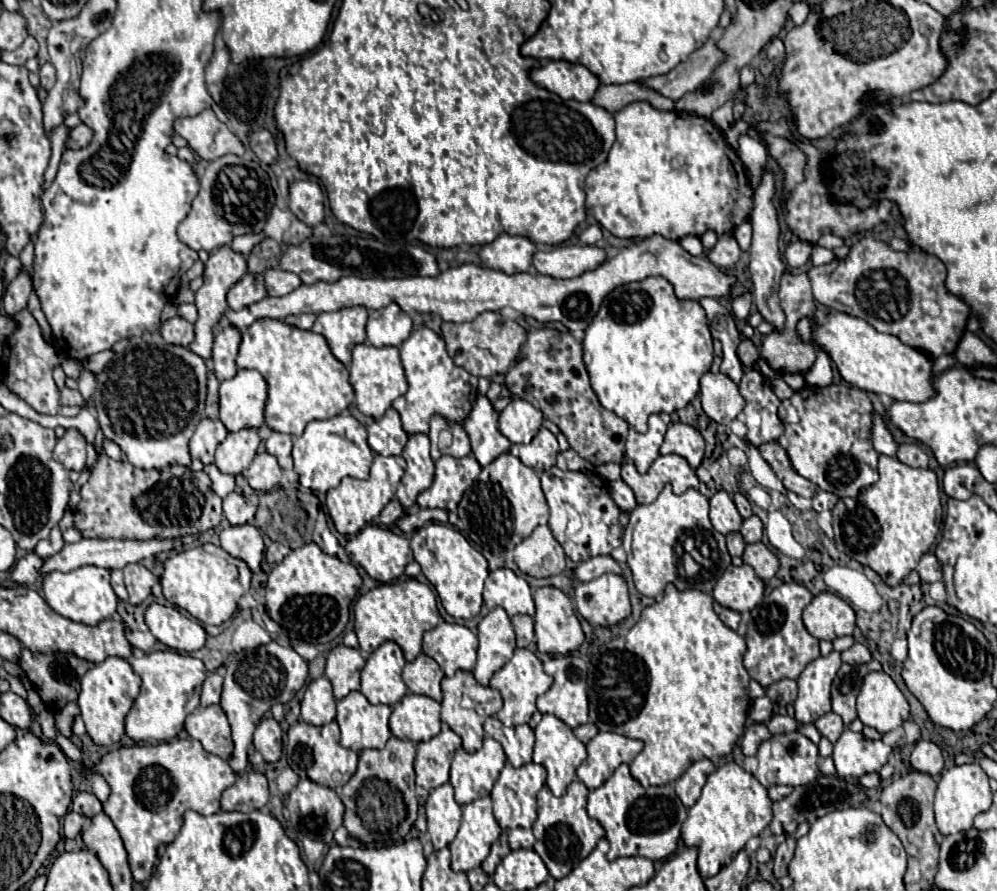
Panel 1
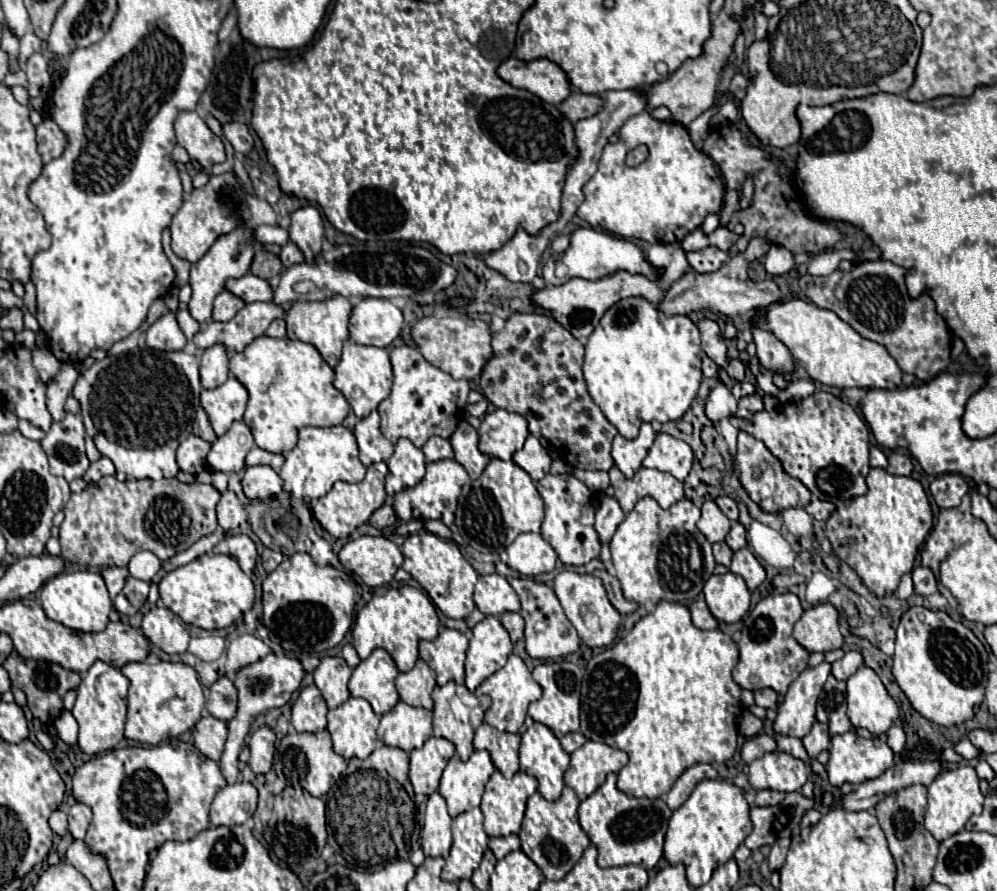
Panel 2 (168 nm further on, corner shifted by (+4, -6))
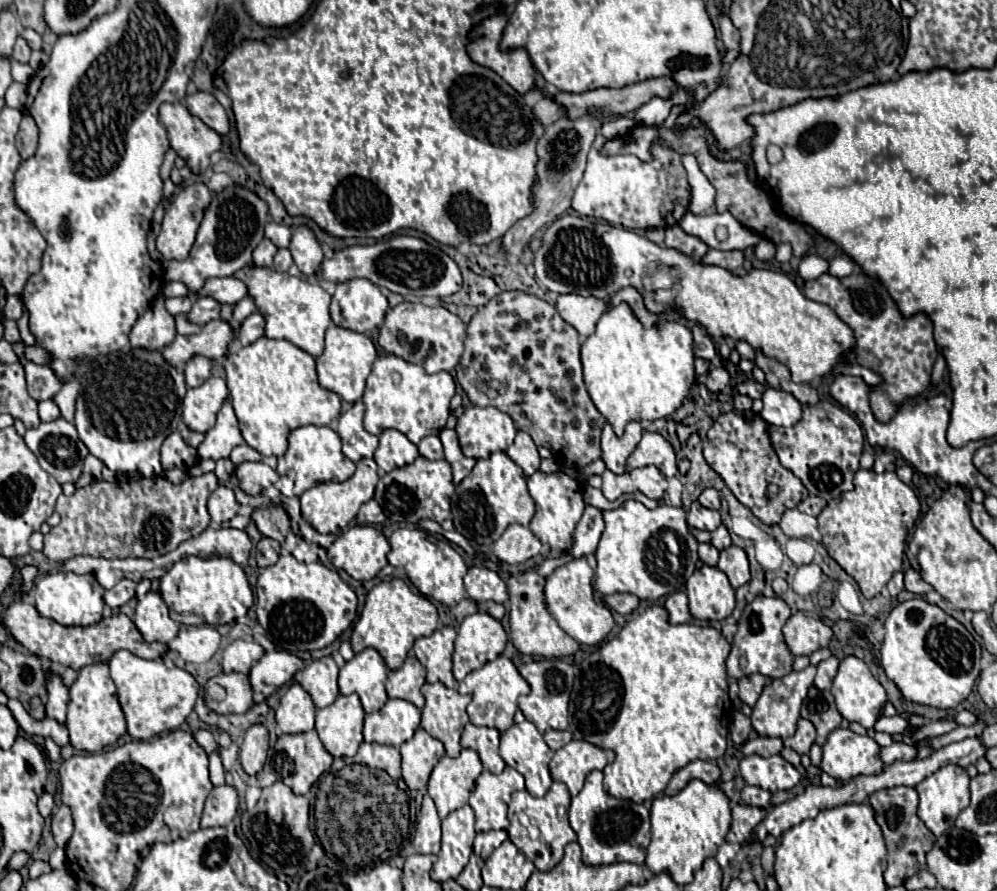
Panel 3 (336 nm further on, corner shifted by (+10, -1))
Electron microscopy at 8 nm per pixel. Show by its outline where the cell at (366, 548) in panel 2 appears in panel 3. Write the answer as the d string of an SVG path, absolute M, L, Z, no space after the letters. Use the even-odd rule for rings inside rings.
M353 526L327 548L327 558L355 580L373 580L387 564L385 556L389 550L391 546L379 530L373 526Z

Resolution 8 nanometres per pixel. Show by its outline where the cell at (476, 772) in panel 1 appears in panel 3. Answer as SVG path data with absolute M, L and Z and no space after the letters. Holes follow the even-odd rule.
M461 750L457 758L443 756L437 762L431 772L427 792L433 798L441 818L467 804L475 780L481 772L483 766L475 750Z

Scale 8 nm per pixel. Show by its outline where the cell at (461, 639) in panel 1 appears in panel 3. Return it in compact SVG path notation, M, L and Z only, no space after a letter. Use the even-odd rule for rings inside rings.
M441 626L431 636L417 638L413 652L417 660L427 670L427 682L441 682L447 688L457 688L459 682L453 678L451 672L451 654L453 654L453 642L455 642L455 628Z

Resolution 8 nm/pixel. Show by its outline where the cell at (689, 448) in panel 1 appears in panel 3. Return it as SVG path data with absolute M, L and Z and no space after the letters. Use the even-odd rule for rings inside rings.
M643 432L641 442L633 450L633 454L627 458L629 468L641 468L641 466L655 466L667 480L671 480L677 474L677 462L675 462L675 450L673 446L657 432Z

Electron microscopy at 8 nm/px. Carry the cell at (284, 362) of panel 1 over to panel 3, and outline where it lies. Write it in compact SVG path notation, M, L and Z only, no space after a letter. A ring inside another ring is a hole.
M261 336L257 342L229 352L227 360L225 360L225 374L227 374L225 378L227 378L229 396L231 396L237 420L239 420L239 430L241 430L245 442L265 458L285 454L287 436L291 430L295 430L299 426L307 426L307 424L329 426L341 412L339 396L321 388L317 382L315 358L285 340L271 340L271 338Z

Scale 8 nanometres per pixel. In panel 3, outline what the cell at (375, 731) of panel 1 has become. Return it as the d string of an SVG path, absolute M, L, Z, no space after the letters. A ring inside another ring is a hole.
M341 694L331 706L317 710L315 730L331 756L355 756L363 742L363 716L357 694Z

